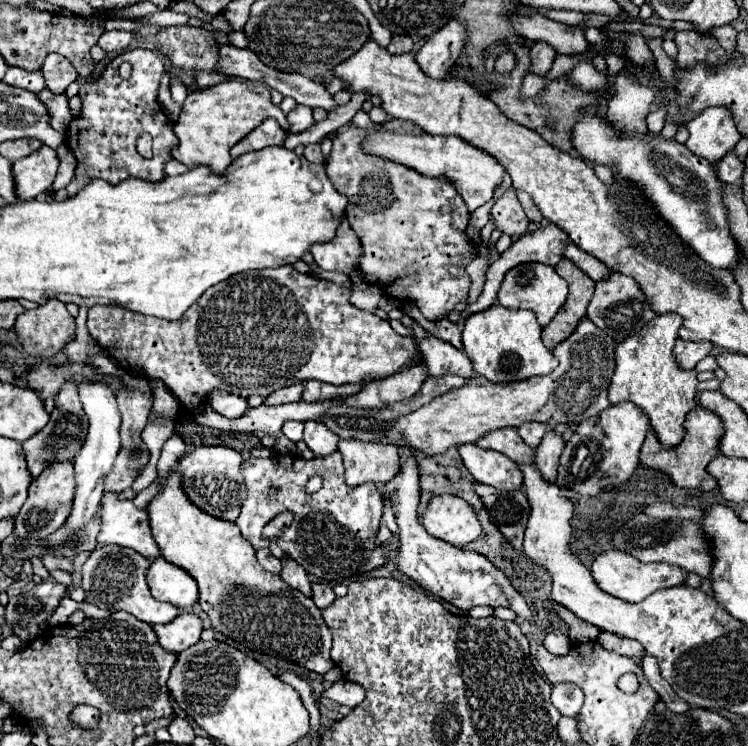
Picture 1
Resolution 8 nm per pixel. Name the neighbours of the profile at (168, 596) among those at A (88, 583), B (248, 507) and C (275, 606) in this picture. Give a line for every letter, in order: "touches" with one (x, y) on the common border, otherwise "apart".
A: touches (153, 595)
B: apart
C: touches (187, 573)

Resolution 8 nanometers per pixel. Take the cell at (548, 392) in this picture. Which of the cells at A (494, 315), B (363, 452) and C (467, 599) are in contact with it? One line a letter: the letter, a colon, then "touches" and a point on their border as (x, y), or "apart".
A: touches (521, 379)
B: touches (389, 442)
C: touches (407, 445)

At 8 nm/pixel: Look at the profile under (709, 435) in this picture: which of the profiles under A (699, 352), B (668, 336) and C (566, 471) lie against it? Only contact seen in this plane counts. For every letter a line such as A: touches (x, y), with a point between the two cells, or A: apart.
A: apart
B: touches (683, 436)
C: touches (642, 445)

